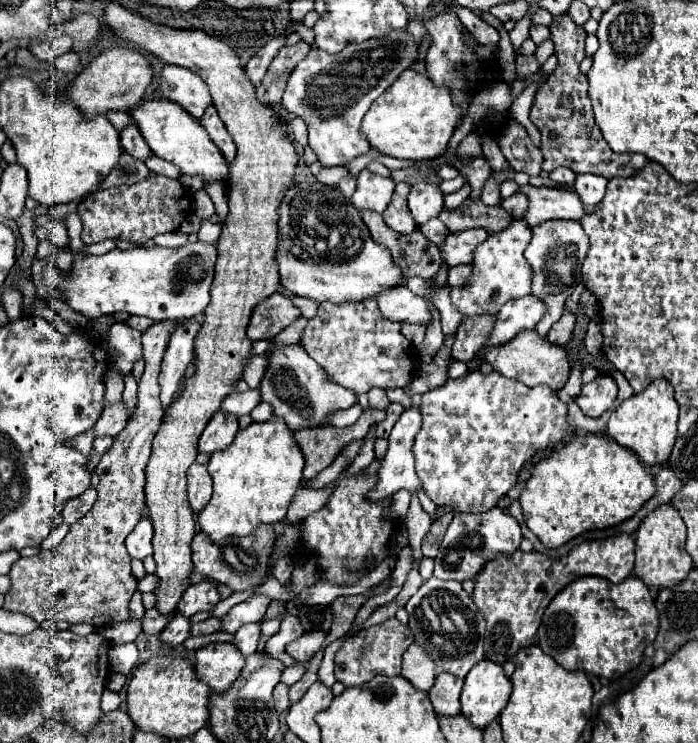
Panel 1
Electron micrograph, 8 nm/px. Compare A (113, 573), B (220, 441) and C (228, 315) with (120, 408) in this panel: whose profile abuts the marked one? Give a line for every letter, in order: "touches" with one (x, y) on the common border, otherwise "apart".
A: touches (122, 426)
B: apart
C: apart

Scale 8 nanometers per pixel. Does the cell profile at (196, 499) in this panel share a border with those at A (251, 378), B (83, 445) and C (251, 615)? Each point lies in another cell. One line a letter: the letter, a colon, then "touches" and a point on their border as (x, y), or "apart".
A: apart
B: apart
C: apart

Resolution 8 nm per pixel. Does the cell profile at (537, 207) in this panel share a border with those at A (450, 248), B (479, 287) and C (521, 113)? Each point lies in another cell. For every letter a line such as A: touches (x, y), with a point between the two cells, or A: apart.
A: apart
B: touches (525, 224)
C: apart

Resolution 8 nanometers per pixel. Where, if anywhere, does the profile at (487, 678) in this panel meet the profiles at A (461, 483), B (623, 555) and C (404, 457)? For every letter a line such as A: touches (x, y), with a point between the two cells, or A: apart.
A: apart
B: touches (493, 661)
C: apart

